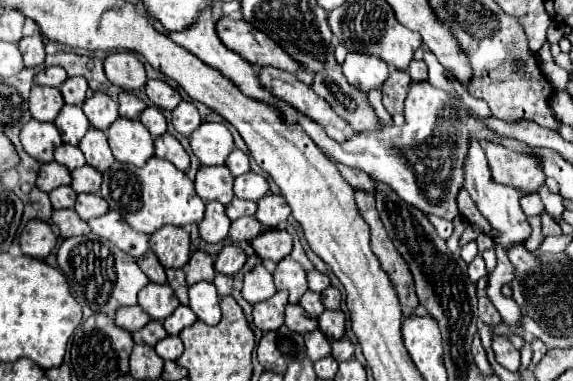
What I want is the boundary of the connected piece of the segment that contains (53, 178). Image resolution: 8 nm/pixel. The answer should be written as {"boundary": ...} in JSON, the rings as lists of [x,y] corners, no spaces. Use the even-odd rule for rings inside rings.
{"boundary":[[[56,161],[42,163],[42,167],[38,171],[36,185],[38,185],[38,189],[42,189],[46,193],[50,193],[52,189],[56,189],[60,185],[70,185],[70,171]]]}

